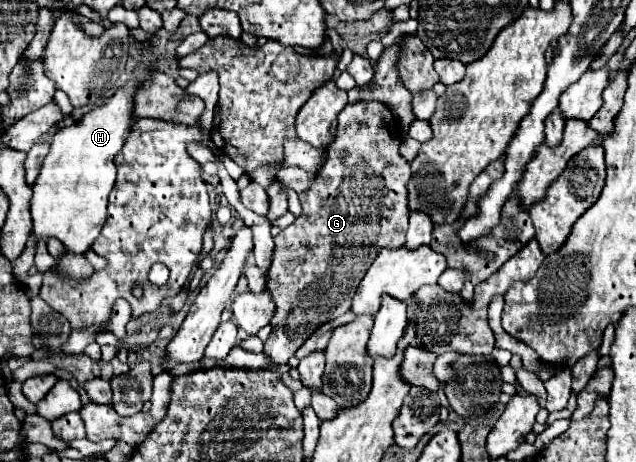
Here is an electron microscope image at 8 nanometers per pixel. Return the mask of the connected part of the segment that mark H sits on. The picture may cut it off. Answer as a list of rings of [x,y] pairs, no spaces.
[[[139,63],[131,75],[131,79],[115,91],[113,97],[109,97],[103,105],[93,107],[89,113],[85,113],[75,125],[59,127],[51,137],[51,149],[49,155],[43,161],[41,173],[33,183],[33,199],[31,199],[31,217],[33,217],[33,233],[37,239],[43,237],[57,237],[65,247],[67,255],[57,263],[57,271],[63,275],[69,275],[73,279],[85,279],[93,273],[93,267],[83,259],[83,253],[91,247],[91,243],[101,233],[105,219],[107,219],[107,197],[115,183],[115,163],[113,157],[121,151],[129,131],[131,131],[131,119],[135,109],[135,95],[143,87],[147,79],[153,75],[153,65]]]

